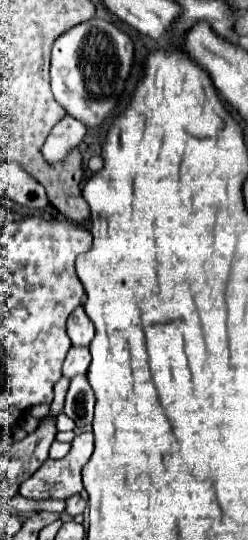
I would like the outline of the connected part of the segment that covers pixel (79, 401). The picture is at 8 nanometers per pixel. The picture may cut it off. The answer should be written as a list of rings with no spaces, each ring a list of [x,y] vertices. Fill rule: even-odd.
[[[76,375],[70,381],[68,393],[66,393],[66,405],[64,413],[74,419],[78,429],[88,427],[92,423],[92,413],[94,413],[94,391],[88,383],[86,375]]]

